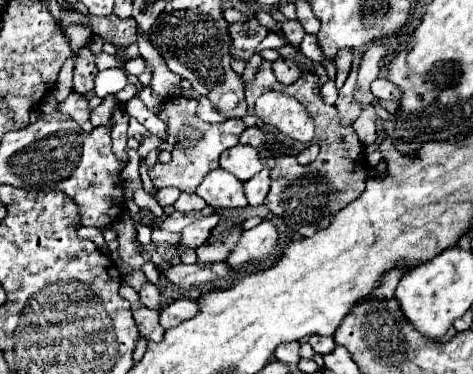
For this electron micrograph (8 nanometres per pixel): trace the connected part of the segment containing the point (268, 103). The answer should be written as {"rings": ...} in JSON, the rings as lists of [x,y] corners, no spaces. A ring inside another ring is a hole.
{"rings":[[[266,93],[256,101],[256,115],[300,143],[310,143],[314,137],[314,123],[304,107],[290,95]]]}

